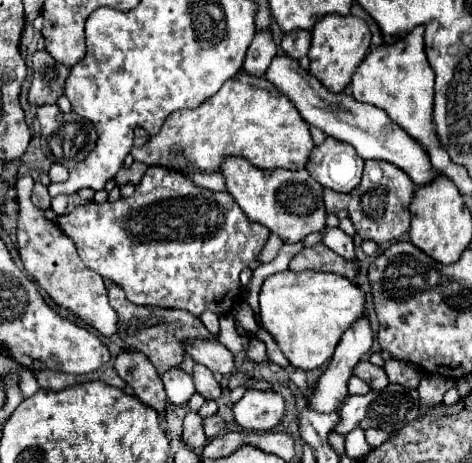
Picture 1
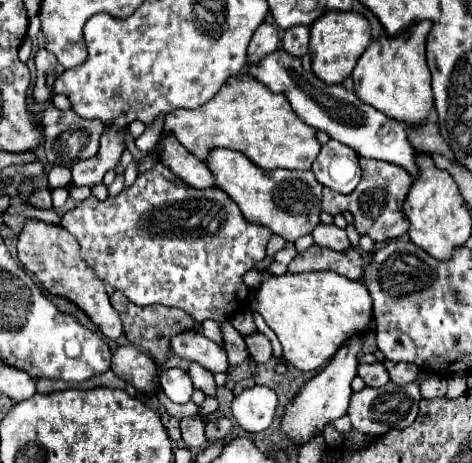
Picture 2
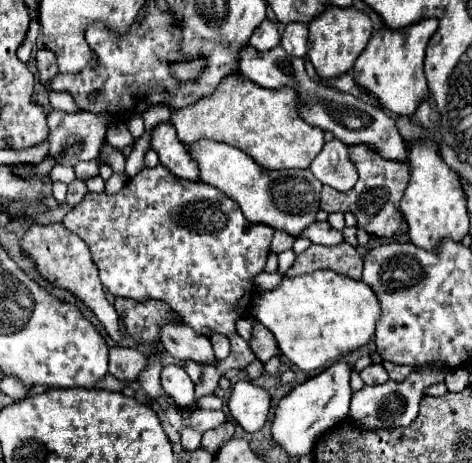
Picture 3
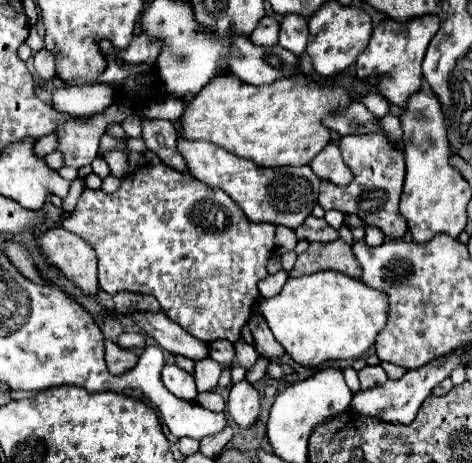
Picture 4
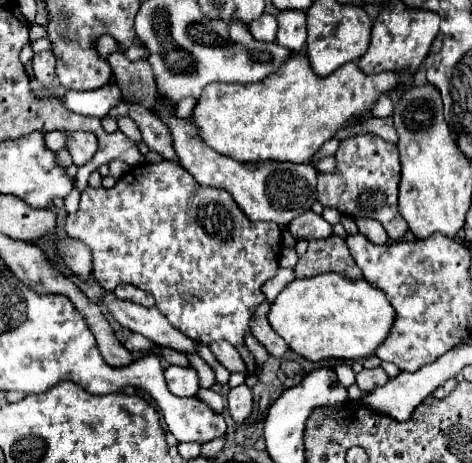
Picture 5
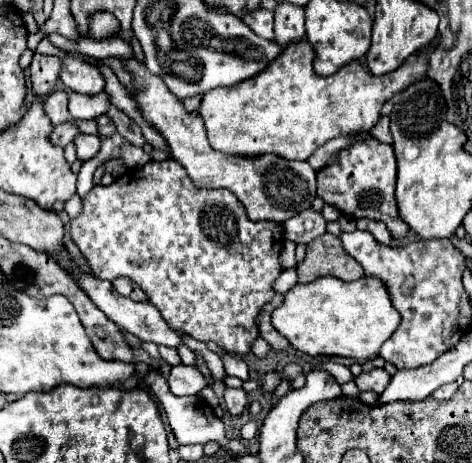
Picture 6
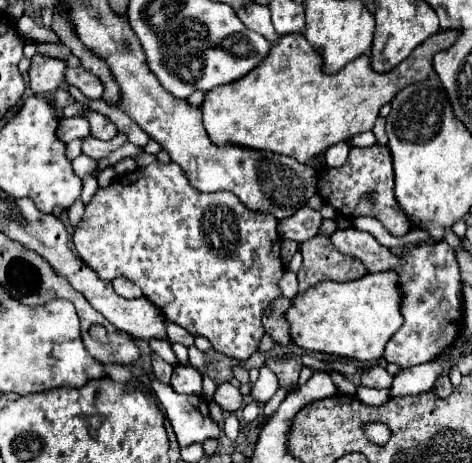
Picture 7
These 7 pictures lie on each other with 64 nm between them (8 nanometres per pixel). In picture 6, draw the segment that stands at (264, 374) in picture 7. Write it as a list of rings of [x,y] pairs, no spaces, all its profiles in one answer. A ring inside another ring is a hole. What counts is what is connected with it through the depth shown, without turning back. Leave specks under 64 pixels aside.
[[[277,371],[268,372],[265,374],[264,383],[261,386],[261,391],[268,395],[273,393],[281,382],[281,376]]]

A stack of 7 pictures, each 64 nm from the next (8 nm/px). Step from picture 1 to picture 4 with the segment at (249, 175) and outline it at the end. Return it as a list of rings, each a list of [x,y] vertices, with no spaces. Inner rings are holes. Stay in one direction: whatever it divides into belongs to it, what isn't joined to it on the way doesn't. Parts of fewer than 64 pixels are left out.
[[[182,136],[178,138],[178,150],[184,156],[194,178],[208,184],[210,188],[220,188],[228,196],[232,196],[232,200],[240,204],[242,212],[252,222],[270,222],[296,230],[300,224],[304,224],[304,220],[312,214],[312,208],[318,204],[316,200],[320,190],[320,178],[310,170],[310,166],[262,168],[252,160],[228,152],[222,146],[216,146],[212,142],[190,142]]]

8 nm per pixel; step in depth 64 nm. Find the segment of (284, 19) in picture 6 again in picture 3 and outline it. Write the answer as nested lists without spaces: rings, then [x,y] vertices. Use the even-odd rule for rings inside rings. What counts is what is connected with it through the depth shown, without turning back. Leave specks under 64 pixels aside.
[[[287,24],[282,34],[284,50],[292,56],[306,56],[308,50],[308,26],[306,24]]]

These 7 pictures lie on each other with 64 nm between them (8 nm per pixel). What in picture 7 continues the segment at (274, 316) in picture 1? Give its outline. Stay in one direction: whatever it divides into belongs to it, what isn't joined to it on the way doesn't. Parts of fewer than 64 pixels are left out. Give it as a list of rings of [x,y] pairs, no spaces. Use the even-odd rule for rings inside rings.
[[[396,272],[366,274],[352,282],[318,282],[308,288],[308,292],[298,292],[292,298],[284,318],[290,328],[290,338],[302,350],[336,354],[362,362],[378,360],[384,352],[384,344],[402,326]]]

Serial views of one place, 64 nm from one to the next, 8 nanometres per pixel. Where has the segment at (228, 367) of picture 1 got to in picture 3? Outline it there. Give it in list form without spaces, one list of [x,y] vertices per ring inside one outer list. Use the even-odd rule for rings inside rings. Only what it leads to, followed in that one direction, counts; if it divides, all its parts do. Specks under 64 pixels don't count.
[[[166,324],[160,332],[160,338],[166,352],[172,354],[176,360],[192,360],[192,362],[208,364],[208,366],[218,364],[210,340],[206,336],[196,334],[188,326]]]

